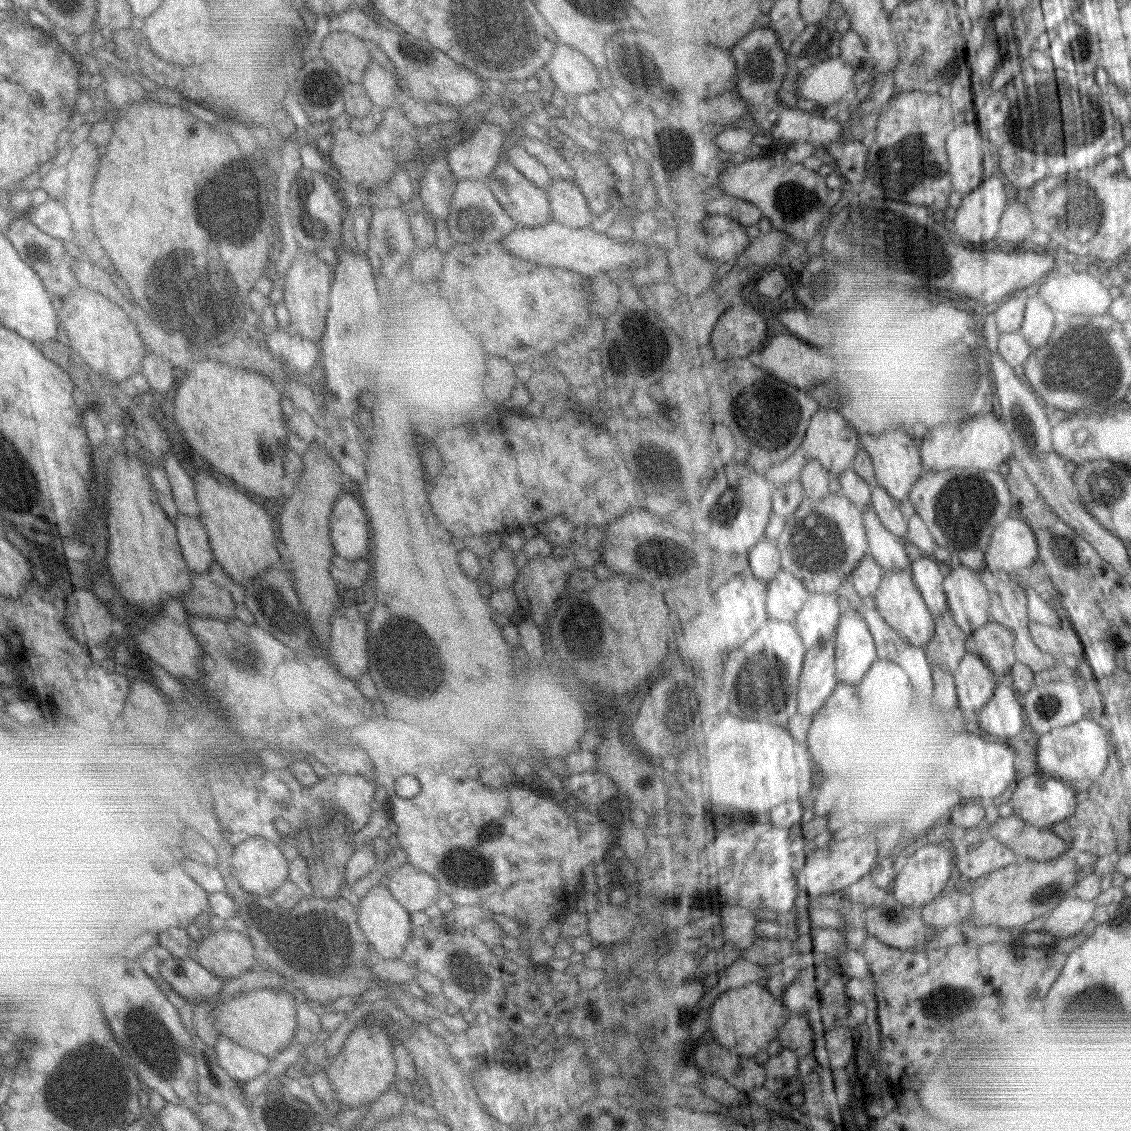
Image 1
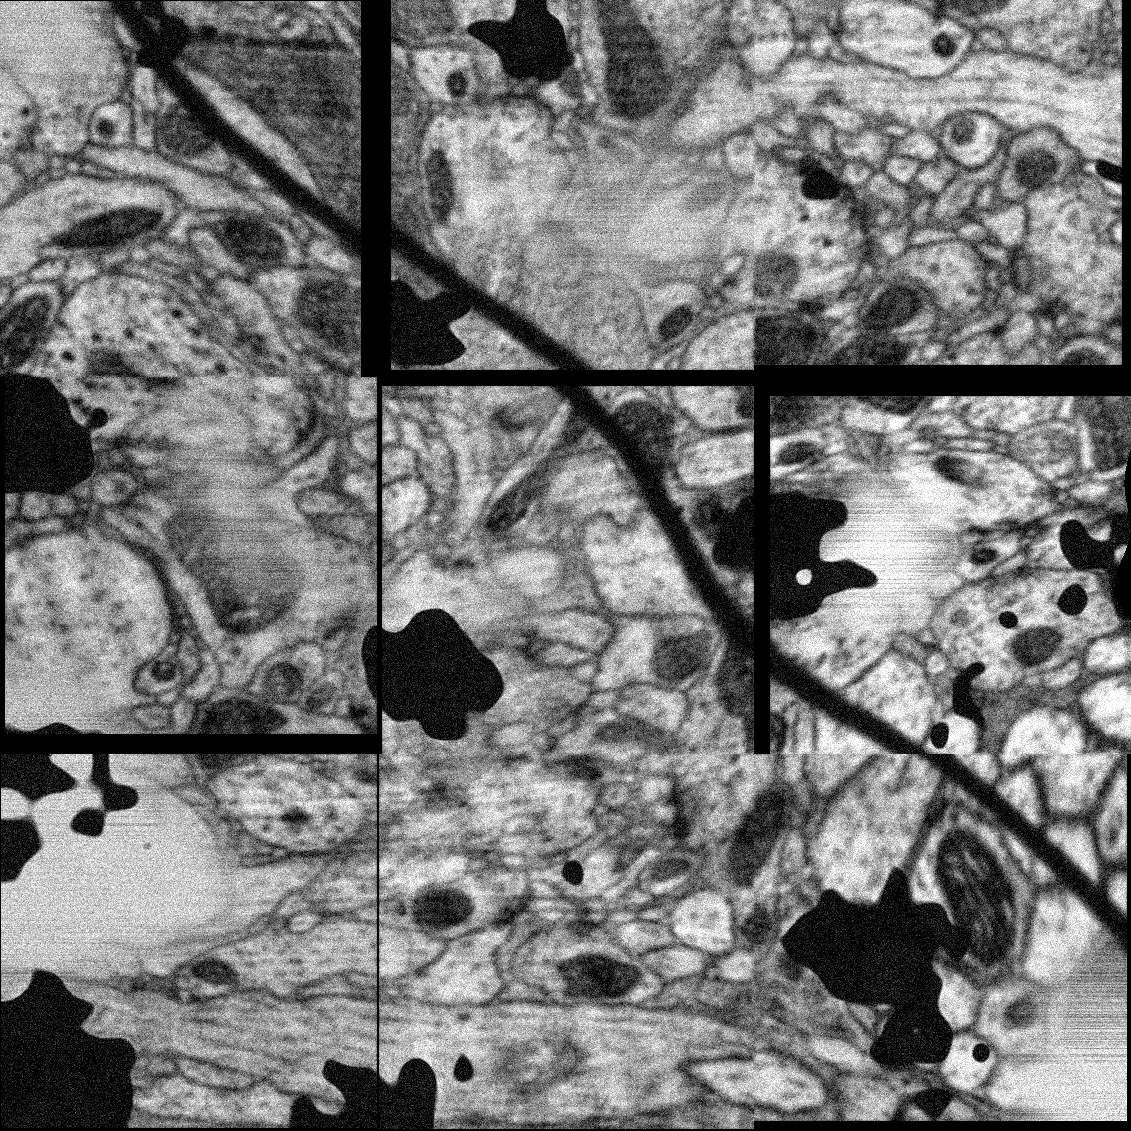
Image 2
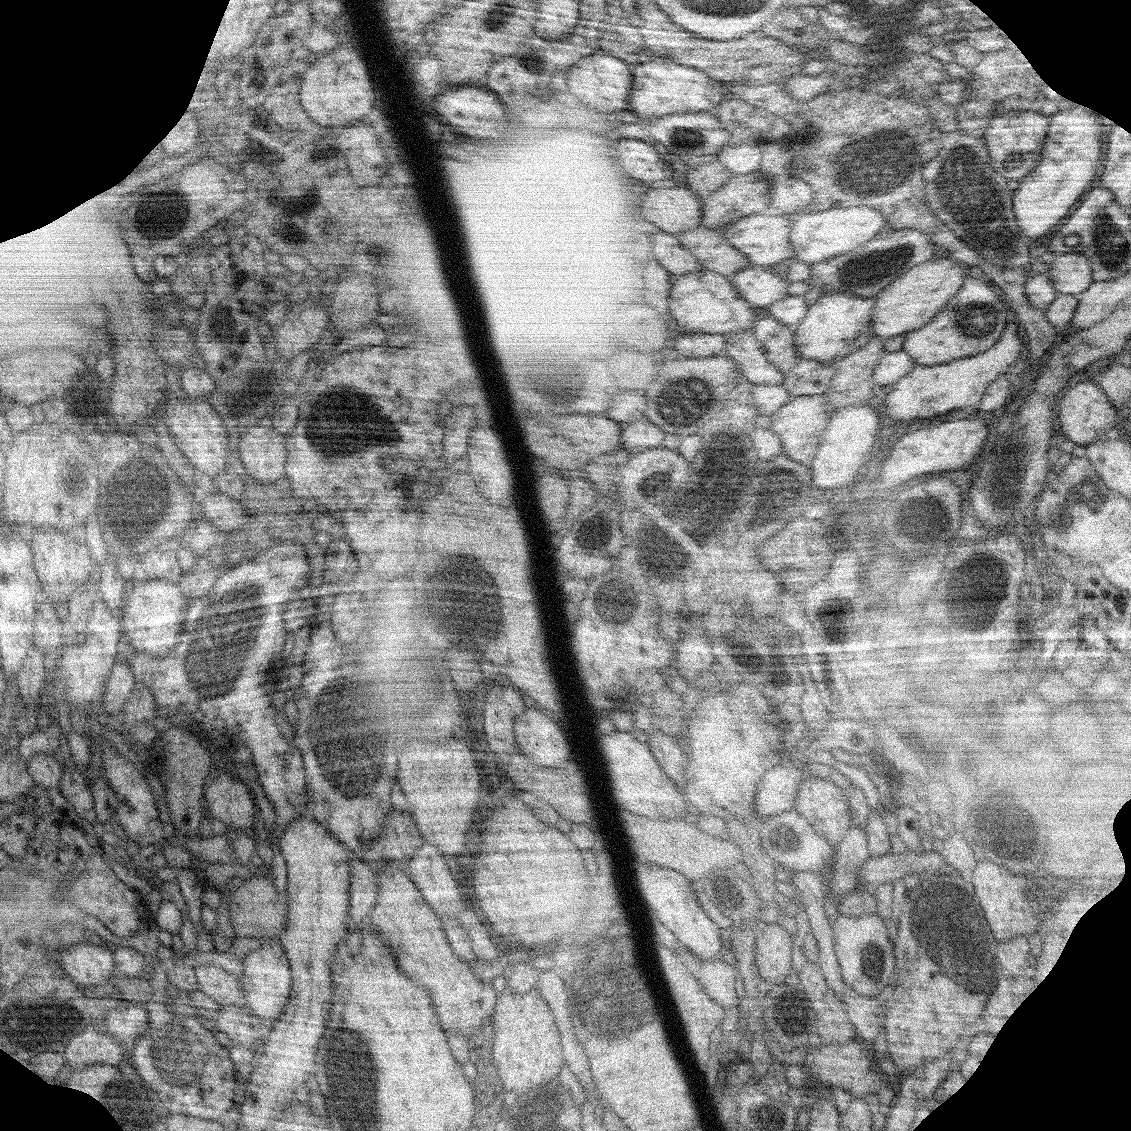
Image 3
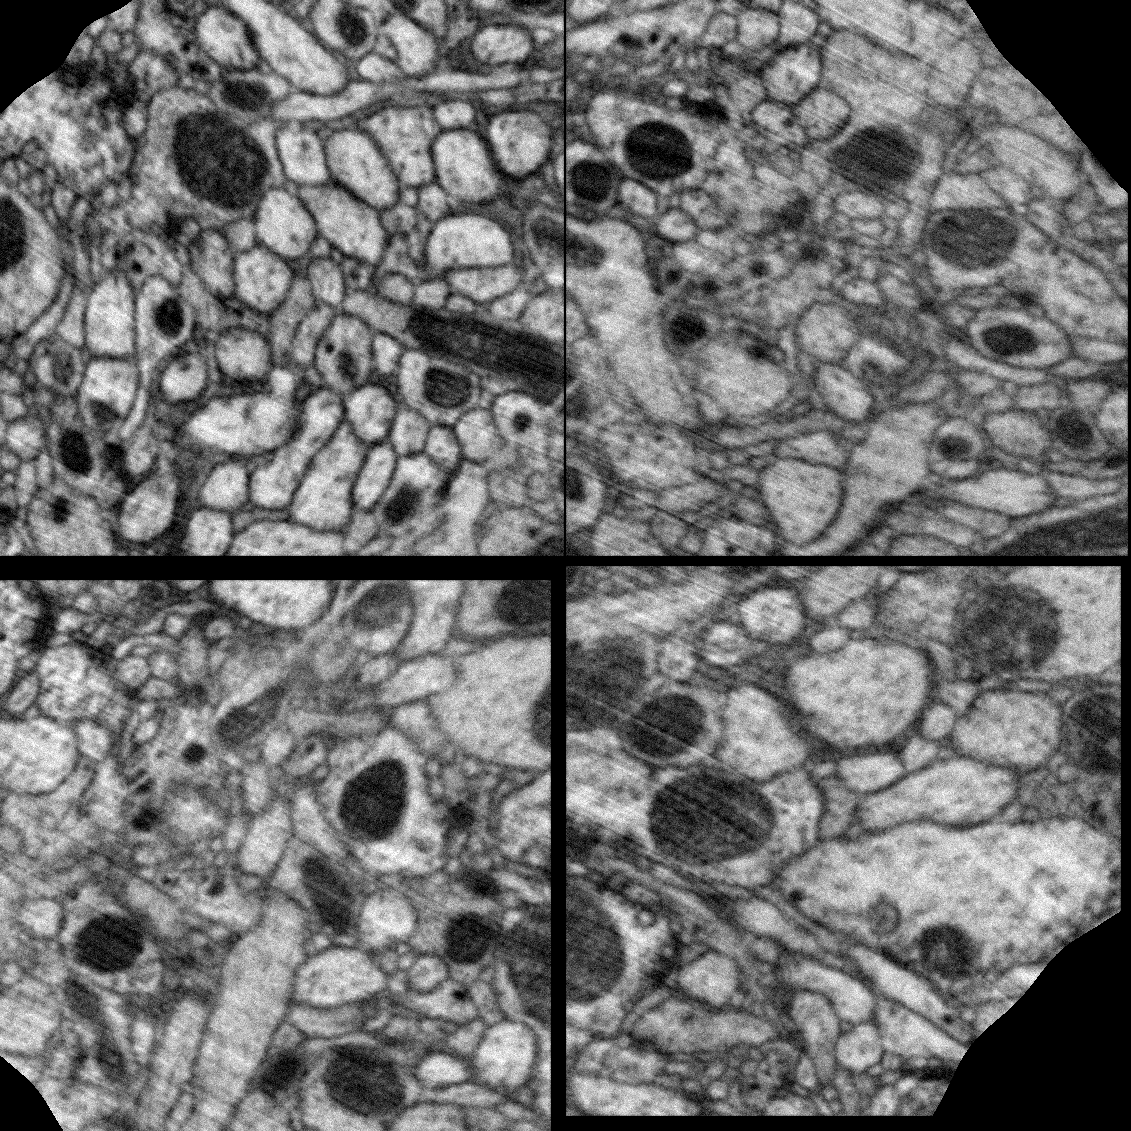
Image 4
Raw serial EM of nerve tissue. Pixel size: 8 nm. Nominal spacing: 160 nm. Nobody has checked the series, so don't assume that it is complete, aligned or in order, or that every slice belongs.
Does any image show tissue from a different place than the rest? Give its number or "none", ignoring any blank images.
2

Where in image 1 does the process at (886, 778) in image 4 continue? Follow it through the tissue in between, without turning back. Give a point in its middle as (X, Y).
(194, 546)

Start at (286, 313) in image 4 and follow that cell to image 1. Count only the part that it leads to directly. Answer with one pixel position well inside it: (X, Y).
(951, 645)

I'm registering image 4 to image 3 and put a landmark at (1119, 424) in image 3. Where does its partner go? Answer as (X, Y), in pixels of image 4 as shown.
(519, 6)

